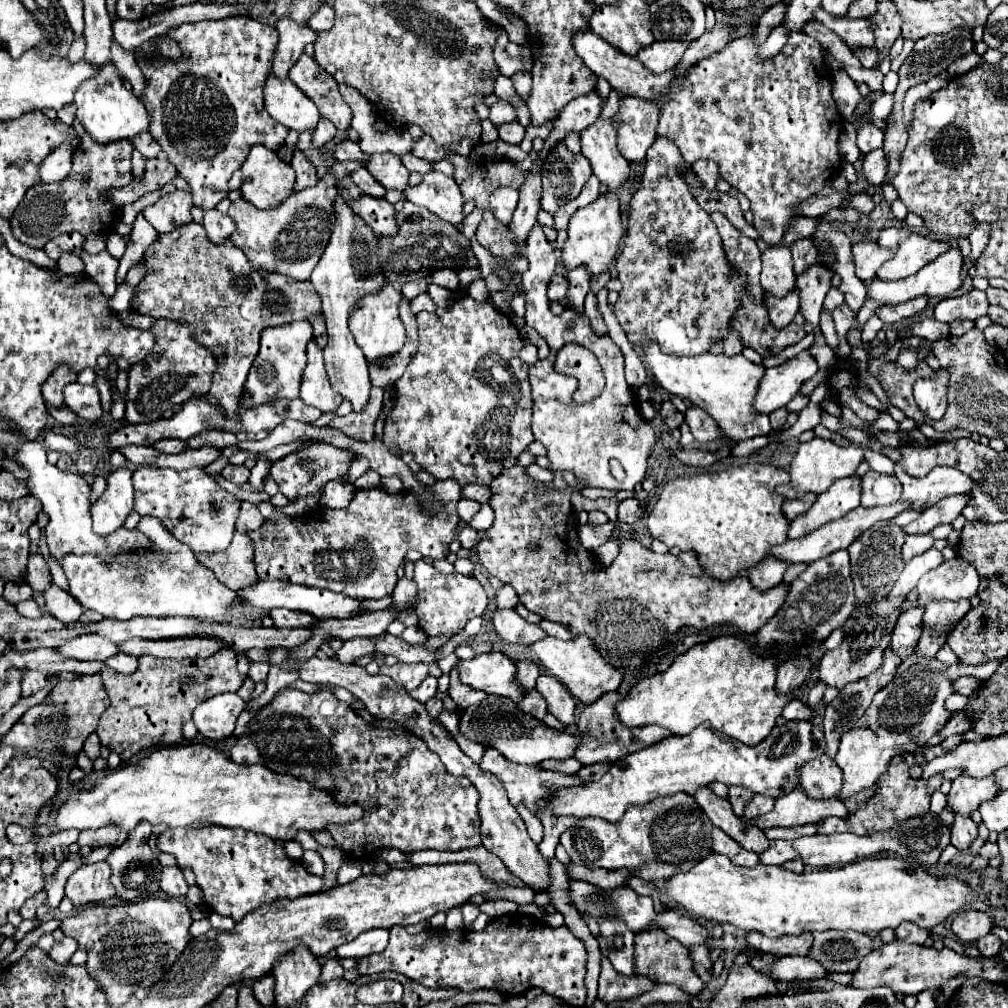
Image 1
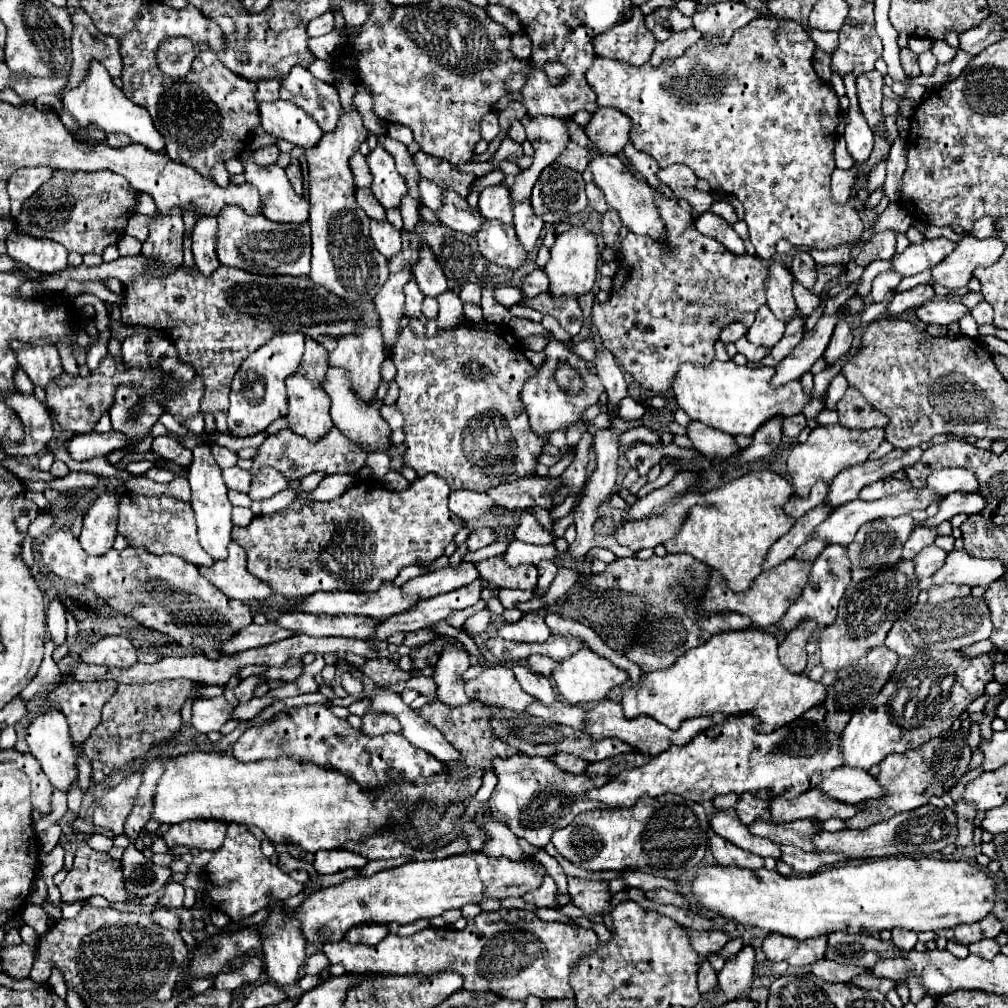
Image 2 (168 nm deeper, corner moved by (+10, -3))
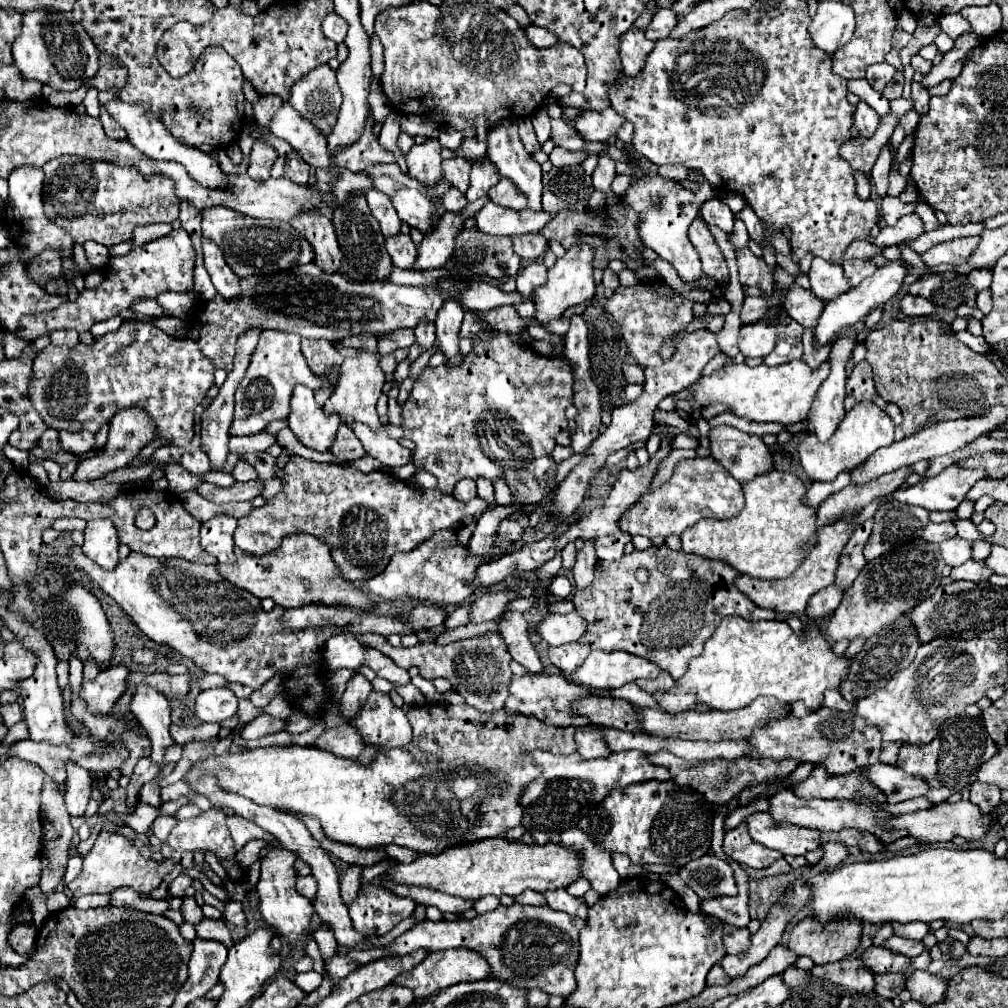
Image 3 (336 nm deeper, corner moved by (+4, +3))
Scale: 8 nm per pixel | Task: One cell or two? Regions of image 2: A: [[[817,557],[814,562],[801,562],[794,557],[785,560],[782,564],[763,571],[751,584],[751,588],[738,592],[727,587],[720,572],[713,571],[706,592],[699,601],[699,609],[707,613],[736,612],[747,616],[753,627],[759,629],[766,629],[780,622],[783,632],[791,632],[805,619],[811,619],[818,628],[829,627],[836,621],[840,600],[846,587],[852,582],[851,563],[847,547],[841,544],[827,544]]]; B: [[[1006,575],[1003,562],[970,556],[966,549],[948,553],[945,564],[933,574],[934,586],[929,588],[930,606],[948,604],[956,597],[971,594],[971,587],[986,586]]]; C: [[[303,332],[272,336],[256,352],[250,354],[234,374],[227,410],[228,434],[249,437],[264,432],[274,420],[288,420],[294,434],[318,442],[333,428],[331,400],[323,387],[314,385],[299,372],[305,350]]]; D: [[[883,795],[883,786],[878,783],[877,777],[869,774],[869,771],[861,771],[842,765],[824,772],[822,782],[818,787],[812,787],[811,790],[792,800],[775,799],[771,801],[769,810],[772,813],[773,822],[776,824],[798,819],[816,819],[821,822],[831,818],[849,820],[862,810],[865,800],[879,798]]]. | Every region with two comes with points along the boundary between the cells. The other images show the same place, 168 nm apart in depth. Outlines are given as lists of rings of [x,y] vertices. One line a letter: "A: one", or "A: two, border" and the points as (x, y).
A: two, border (813, 562), (801, 593), (779, 621)
B: two, border (935, 585), (953, 582), (967, 584), (970, 587)
C: two, border (298, 372), (293, 373), (284, 382), (286, 390), (286, 416)
D: two, border (817, 788), (832, 798), (843, 802), (862, 803)

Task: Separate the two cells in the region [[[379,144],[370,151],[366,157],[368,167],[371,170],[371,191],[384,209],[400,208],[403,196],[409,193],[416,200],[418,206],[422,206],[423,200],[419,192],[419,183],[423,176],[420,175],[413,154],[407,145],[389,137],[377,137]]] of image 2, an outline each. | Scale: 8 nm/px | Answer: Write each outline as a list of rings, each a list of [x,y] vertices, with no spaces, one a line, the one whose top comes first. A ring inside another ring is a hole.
[[[377,137],[377,141],[394,157],[395,167],[406,182],[408,193],[416,200],[418,206],[422,206],[423,200],[419,192],[419,183],[422,181],[423,176],[420,175],[413,154],[410,153],[407,145],[389,137]]]
[[[378,144],[365,156],[371,170],[371,191],[384,209],[400,208],[403,196],[408,193],[406,182],[399,175],[392,155]]]

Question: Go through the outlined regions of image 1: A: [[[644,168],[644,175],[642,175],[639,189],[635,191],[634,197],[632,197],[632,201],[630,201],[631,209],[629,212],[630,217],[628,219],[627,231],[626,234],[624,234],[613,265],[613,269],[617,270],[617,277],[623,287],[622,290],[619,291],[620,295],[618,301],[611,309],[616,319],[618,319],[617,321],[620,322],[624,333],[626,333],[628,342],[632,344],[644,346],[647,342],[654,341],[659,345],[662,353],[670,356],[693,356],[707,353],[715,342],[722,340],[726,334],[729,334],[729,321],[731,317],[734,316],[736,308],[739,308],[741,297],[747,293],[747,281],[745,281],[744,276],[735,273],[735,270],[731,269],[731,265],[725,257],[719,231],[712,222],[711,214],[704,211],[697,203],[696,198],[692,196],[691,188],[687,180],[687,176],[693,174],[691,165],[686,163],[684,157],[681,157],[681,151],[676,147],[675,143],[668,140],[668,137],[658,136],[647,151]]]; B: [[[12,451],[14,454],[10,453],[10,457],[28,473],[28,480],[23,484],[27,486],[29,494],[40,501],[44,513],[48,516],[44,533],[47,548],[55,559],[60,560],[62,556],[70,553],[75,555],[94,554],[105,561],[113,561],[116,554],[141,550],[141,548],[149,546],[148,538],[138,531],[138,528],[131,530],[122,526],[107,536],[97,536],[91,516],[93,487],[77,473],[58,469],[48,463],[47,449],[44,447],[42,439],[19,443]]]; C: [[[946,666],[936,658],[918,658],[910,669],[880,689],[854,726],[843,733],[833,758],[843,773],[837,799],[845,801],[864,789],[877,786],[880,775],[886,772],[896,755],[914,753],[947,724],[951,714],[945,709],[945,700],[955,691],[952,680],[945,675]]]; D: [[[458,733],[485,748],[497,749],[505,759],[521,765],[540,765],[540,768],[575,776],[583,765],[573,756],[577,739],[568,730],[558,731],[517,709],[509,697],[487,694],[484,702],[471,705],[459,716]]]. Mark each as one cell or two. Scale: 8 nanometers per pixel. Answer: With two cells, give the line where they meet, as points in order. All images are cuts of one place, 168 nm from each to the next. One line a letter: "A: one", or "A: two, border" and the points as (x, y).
A: one
B: one
C: one
D: two, border (572, 756), (559, 759), (548, 758), (542, 760), (539, 764)

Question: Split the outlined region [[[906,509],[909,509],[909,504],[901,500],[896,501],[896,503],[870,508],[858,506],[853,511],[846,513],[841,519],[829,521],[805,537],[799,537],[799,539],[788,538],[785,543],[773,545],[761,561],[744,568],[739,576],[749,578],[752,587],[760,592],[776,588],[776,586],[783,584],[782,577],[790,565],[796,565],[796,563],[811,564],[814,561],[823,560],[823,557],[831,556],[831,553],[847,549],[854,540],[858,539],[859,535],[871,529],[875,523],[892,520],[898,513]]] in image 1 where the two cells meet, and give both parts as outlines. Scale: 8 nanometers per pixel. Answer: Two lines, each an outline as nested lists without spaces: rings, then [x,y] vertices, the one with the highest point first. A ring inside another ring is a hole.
[[[901,500],[896,501],[896,503],[870,508],[858,506],[856,509],[853,509],[853,511],[846,513],[846,515],[841,517],[841,519],[829,521],[805,537],[799,537],[799,539],[788,538],[785,543],[773,545],[761,561],[757,561],[755,564],[744,568],[739,576],[749,578],[750,572],[755,571],[755,569],[762,566],[762,563],[764,563],[766,559],[784,561],[789,566],[796,565],[796,563],[811,564],[814,561],[823,560],[823,557],[831,556],[831,553],[839,552],[841,549],[847,549],[854,540],[858,539],[859,535],[862,535],[865,531],[871,529],[875,523],[879,523],[879,521],[884,520],[892,520],[892,518],[896,517],[898,513],[901,513],[901,511],[906,509],[909,509],[909,504]]]
[[[766,559],[762,566],[750,572],[749,580],[754,589],[765,592],[783,584],[782,577],[789,568],[784,561]]]

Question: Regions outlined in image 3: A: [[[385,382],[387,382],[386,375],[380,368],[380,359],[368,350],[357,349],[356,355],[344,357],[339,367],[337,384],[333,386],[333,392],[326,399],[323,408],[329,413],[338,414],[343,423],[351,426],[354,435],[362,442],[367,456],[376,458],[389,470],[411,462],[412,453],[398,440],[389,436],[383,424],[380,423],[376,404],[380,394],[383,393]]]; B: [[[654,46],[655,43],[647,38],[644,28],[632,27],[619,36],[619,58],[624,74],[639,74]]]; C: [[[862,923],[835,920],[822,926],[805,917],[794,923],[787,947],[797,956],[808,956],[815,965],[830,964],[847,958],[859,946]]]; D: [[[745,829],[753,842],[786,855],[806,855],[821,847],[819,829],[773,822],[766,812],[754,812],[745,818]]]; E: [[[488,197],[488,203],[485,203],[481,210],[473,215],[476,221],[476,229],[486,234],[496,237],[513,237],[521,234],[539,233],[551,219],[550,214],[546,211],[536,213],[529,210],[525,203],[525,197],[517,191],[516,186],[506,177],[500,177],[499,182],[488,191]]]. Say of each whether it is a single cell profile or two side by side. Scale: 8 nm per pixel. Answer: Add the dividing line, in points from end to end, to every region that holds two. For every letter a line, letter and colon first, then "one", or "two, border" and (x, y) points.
A: two, border (350, 425), (353, 420), (366, 423), (373, 429), (377, 429), (382, 425)
B: one
C: one
D: one
E: two, border (489, 201), (516, 210), (526, 208)

